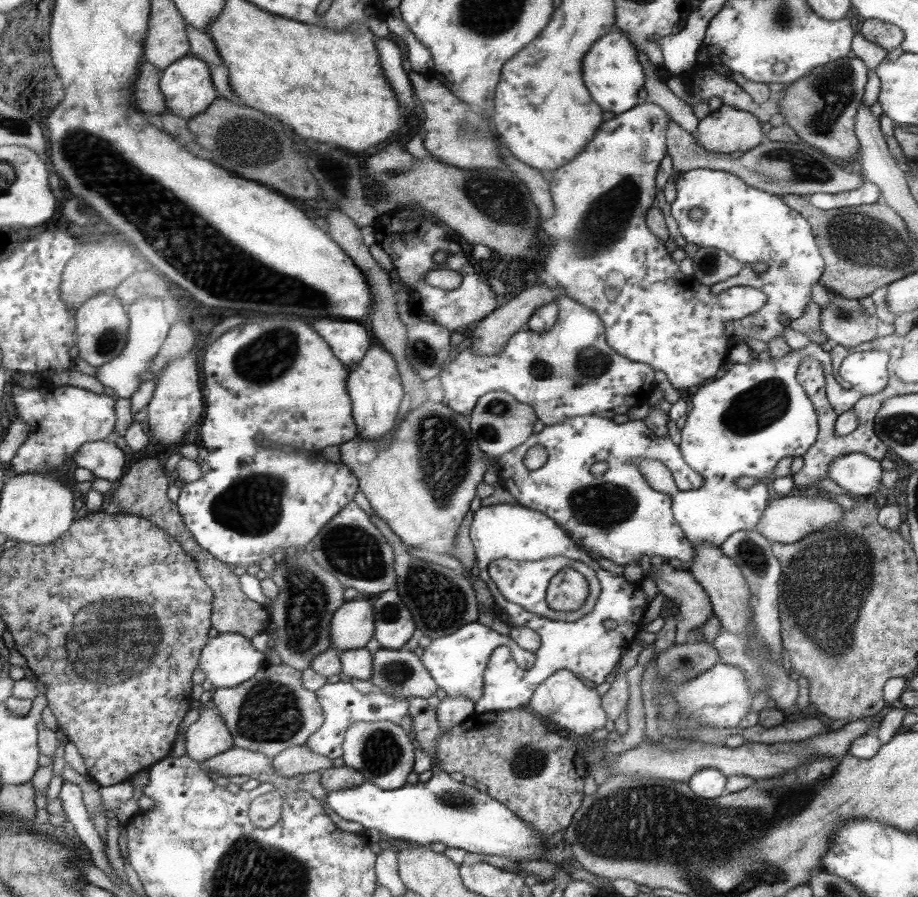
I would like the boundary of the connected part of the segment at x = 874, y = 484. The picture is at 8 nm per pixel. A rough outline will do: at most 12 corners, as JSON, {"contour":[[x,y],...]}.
{"contour":[[852,453],[835,459],[826,478],[871,498],[879,490],[879,460]]}

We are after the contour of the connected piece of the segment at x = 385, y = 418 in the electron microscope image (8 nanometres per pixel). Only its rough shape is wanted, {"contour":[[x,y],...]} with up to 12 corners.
{"contour":[[373,346],[348,373],[358,437],[380,440],[397,418],[396,361]]}

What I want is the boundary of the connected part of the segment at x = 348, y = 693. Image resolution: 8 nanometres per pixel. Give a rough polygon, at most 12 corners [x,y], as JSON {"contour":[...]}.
{"contour":[[346,679],[324,683],[324,722],[304,745],[342,755],[354,722],[385,720],[412,730],[408,703],[379,690],[361,693]]}

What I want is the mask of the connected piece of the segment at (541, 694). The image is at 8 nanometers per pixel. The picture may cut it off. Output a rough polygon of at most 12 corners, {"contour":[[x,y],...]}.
{"contour":[[569,670],[537,685],[527,708],[588,742],[607,714]]}

